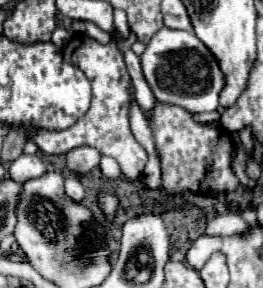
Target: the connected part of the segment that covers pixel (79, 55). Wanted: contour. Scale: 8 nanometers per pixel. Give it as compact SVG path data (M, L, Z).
M113 34L113 40L109 44L99 44L97 40L89 38L89 36L79 36L73 38L65 48L63 48L63 58L69 60L71 64L77 64L85 76L91 80L93 86L93 100L91 100L91 108L87 110L87 114L83 118L79 118L71 128L63 130L63 132L37 132L35 134L35 144L41 148L41 152L45 156L63 156L67 152L71 152L73 148L81 148L81 146L93 146L97 148L103 156L111 156L119 162L125 178L129 180L137 180L147 164L147 152L145 148L133 138L131 130L129 130L129 106L131 106L131 78L123 60L123 52L117 46L117 38L119 34Z

